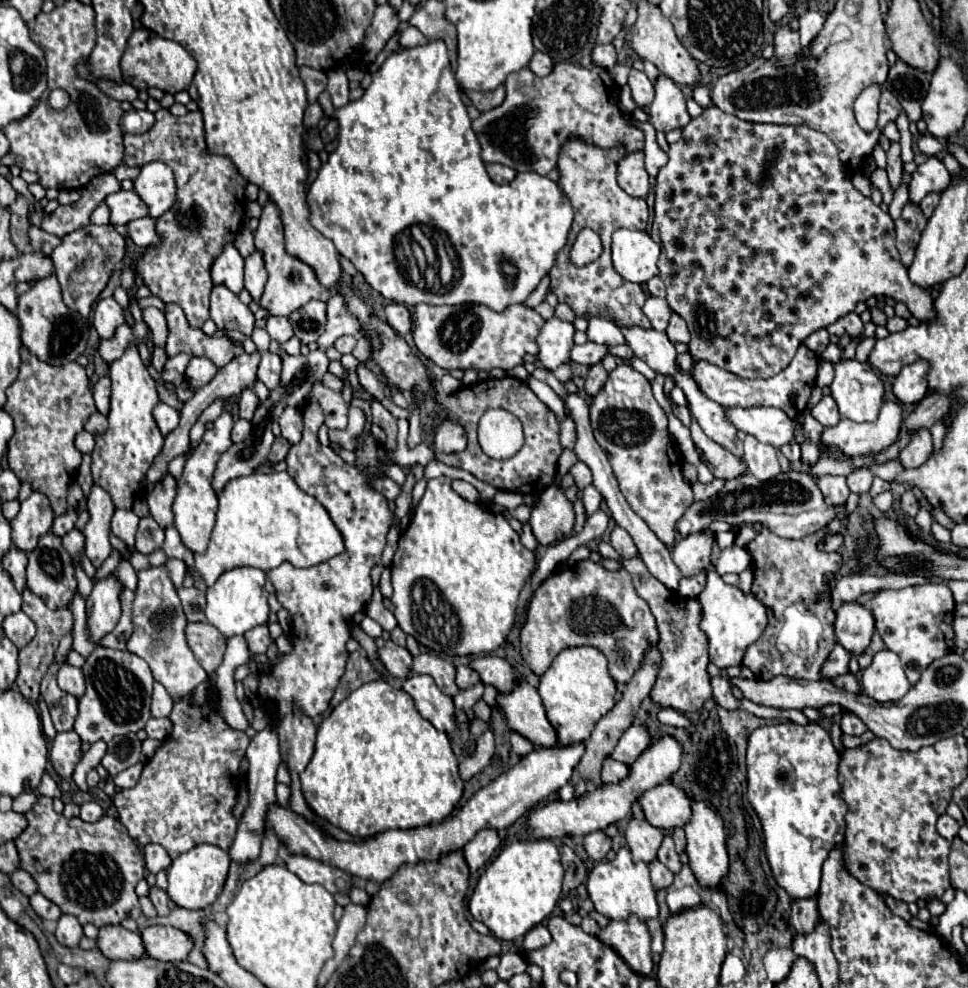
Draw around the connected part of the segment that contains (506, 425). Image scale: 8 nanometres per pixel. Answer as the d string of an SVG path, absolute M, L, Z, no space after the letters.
M488 409L478 425L482 451L492 459L510 459L524 445L520 419L504 409Z

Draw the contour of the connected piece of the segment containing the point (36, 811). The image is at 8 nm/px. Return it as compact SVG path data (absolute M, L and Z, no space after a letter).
M38 795L36 803L32 805L30 811L24 813L28 827L22 831L22 835L16 839L16 849L20 853L20 869L28 871L36 883L38 891L56 903L62 913L74 915L80 923L94 923L96 927L106 927L106 925L118 925L122 919L132 917L140 919L142 909L138 903L138 895L134 891L136 883L144 877L144 855L138 847L138 843L126 833L124 825L114 819L104 815L98 823L86 823L80 817L64 817L58 815L52 809L52 799Z

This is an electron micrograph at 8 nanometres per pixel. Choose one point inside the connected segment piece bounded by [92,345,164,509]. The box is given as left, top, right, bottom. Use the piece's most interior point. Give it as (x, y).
(122, 455)

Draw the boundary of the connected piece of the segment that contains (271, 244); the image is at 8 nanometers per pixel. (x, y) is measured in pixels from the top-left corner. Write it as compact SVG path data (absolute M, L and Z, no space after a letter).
M268 203L262 211L262 217L260 217L260 225L254 233L254 243L256 243L256 249L262 253L264 257L264 263L266 263L266 271L268 271L268 283L266 283L266 289L264 289L264 295L260 299L260 305L264 309L268 309L270 315L284 315L288 317L292 311L300 309L304 303L308 303L310 299L318 299L318 301L328 301L334 291L330 289L322 289L322 285L318 283L314 271L302 263L300 259L296 257L290 257L286 251L284 251L284 233L282 233L282 221L280 221L280 211L276 209L276 205Z

